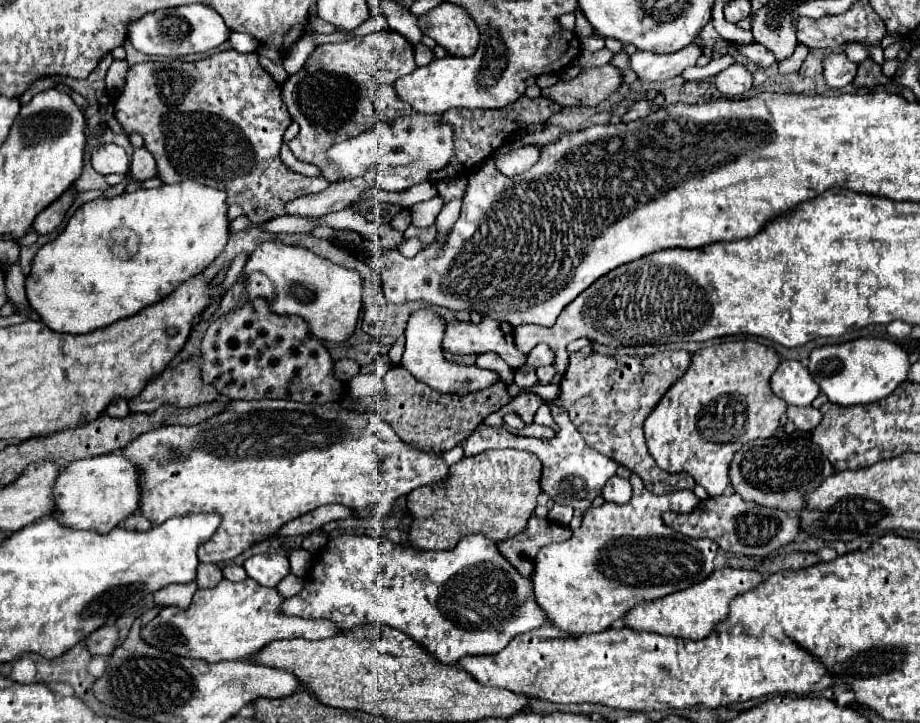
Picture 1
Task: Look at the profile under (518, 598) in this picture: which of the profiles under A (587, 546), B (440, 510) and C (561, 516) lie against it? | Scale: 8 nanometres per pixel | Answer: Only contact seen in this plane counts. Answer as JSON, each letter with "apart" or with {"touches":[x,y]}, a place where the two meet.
{"A":{"touches":[536,602]},"B":{"touches":[455,544]},"C":"apart"}

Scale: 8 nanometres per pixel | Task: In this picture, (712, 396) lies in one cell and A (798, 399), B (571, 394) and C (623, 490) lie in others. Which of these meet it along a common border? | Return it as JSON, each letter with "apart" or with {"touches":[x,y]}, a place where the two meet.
{"A":{"touches":[771,388]},"B":{"touches":[644,435]},"C":"apart"}

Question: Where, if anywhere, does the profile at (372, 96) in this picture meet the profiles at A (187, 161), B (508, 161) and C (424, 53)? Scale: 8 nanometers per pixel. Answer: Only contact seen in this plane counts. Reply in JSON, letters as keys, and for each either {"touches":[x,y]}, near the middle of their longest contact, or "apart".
{"A":{"touches":[285,104]},"B":"apart","C":{"touches":[414,58]}}

